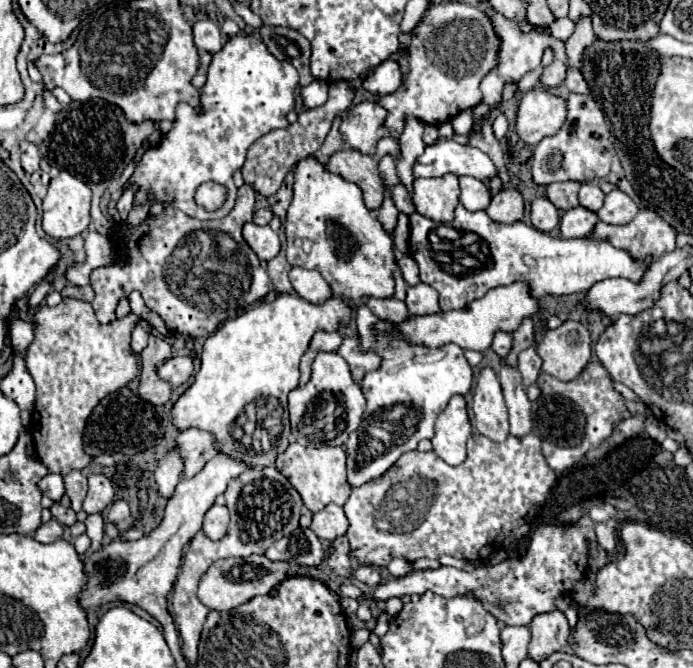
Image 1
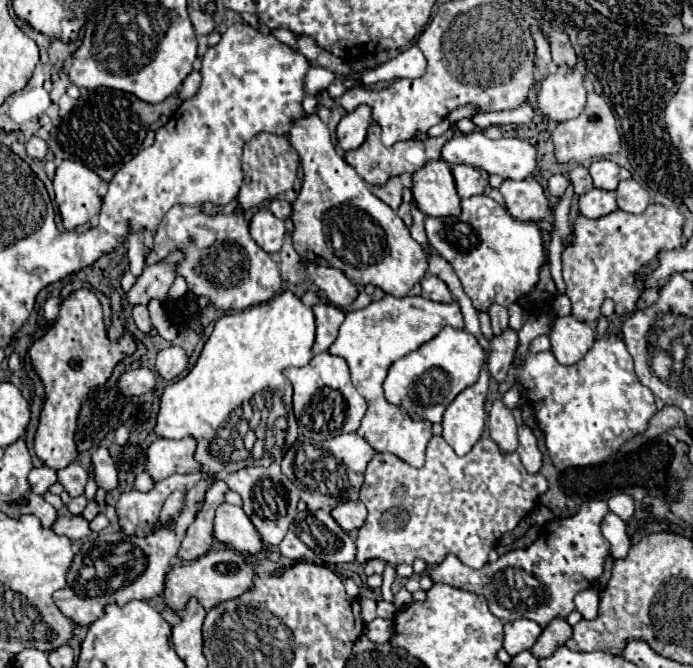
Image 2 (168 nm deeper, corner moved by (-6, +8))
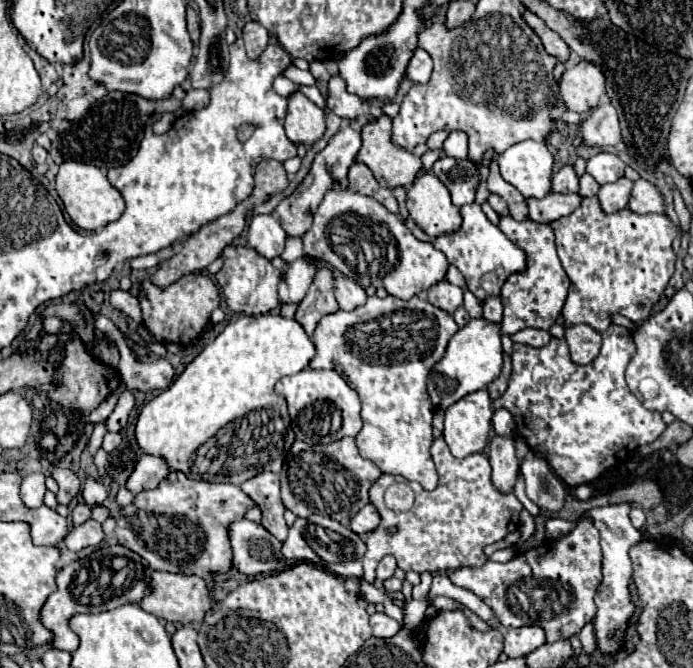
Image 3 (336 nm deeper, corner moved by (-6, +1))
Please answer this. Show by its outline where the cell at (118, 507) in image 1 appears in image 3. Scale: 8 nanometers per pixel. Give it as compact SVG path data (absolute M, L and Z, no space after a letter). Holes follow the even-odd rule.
M172 471L152 491L142 491L116 517L114 535L118 543L142 555L154 571L198 575L212 583L212 575L232 567L226 525L244 517L252 499L236 485L190 479Z

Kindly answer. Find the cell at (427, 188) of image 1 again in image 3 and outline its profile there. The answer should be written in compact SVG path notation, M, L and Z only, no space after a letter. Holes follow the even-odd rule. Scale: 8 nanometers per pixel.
M424 171L414 179L406 193L406 207L416 225L432 239L462 225L462 215L450 201L450 191L432 171Z

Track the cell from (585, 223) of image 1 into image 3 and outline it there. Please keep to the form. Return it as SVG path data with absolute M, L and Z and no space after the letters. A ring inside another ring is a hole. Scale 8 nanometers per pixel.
M622 177L618 179L618 183L608 183L608 185L602 185L600 191L598 191L598 201L600 201L600 209L604 213L616 213L616 211L622 211L628 203L628 197L630 197L630 191L632 191L632 181Z

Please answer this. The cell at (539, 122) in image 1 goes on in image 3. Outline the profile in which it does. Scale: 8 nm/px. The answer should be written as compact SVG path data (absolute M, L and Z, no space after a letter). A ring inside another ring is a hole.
M578 63L574 67L568 67L558 81L560 87L560 99L564 101L568 111L574 113L586 113L588 109L596 107L598 101L604 95L604 79L602 71L594 67L592 63Z

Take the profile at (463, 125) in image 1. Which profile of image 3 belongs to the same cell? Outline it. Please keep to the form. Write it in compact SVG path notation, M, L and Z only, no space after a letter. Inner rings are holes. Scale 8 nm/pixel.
M452 131L450 137L442 145L444 153L454 159L466 159L468 157L468 135L464 131Z

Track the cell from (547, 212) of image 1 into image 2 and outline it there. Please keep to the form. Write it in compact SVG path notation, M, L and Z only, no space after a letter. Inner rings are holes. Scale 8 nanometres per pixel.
M554 174L554 176L548 180L548 192L550 192L552 198L560 198L566 188L568 188L568 178L562 176L562 174Z

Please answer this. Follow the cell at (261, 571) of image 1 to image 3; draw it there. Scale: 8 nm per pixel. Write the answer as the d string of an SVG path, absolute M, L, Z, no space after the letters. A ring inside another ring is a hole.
M156 571L154 579L152 579L152 587L154 587L154 591L146 599L142 599L140 607L144 611L164 619L164 621L170 621L170 623L192 623L192 625L198 625L198 623L204 621L204 615L214 607L214 599L212 599L214 587L210 587L198 575Z

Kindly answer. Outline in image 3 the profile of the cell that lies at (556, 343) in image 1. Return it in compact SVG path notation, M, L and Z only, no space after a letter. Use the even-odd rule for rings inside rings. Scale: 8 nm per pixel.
M574 325L566 329L566 343L570 347L570 357L578 365L588 365L600 351L600 335L588 325Z

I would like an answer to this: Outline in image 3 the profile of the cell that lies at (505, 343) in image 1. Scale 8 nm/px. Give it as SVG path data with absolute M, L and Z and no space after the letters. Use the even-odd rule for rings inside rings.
M490 297L486 299L484 303L484 319L490 321L490 323L502 323L502 303L500 303L500 297Z

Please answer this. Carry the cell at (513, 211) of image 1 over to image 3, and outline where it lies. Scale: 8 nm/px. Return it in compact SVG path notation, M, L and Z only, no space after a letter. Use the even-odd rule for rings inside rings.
M548 193L542 199L530 197L526 199L528 205L528 219L536 223L552 223L564 215L570 215L578 205L582 197L572 193L572 195L562 195L562 193Z

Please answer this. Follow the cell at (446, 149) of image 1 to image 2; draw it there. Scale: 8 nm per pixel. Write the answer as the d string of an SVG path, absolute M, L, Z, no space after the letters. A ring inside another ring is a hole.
M472 132L472 134L460 134L450 138L444 148L442 148L442 158L450 164L470 164L476 168L486 170L488 174L498 174L502 178L512 178L512 180L526 180L534 174L536 170L536 148L528 140L522 138L500 138L500 140L490 140L482 132Z

